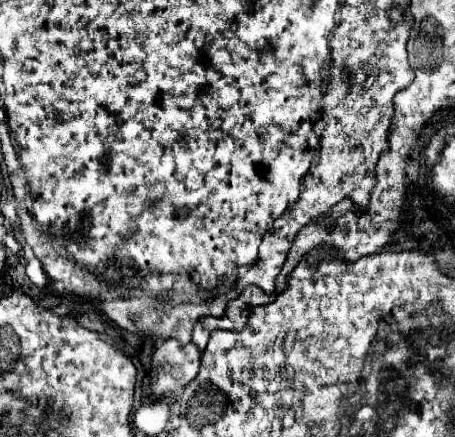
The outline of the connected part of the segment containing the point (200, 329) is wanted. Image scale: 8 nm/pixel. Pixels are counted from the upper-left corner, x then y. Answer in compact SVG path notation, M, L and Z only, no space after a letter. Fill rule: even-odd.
M201 317L195 327L193 327L193 343L197 343L197 347L203 351L207 341L209 341L209 335L211 331L215 329L233 329L233 323L225 323L225 321L217 321L217 323L209 323L211 319L209 317Z

